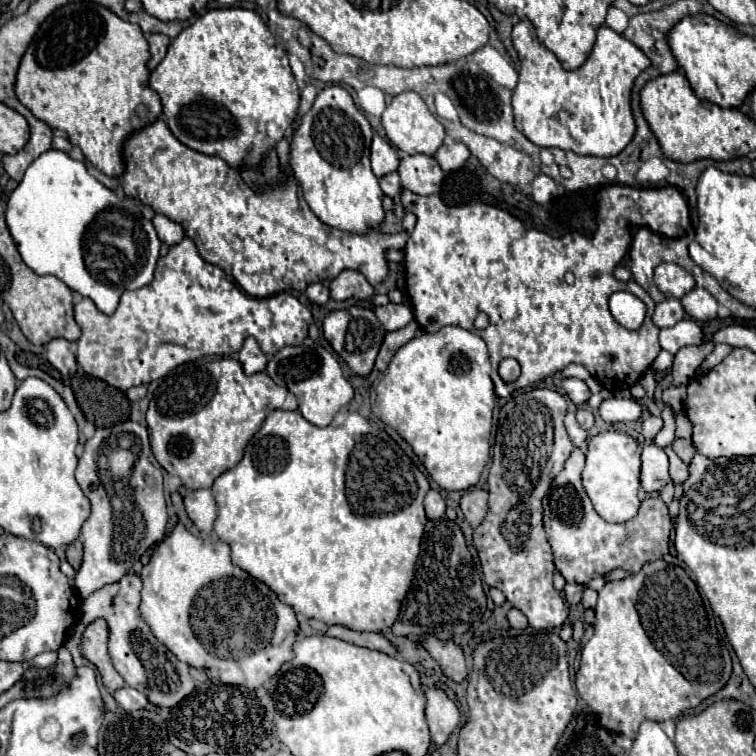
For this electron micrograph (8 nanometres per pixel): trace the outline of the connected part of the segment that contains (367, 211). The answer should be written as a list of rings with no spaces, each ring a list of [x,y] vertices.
[[[342,85],[324,87],[312,107],[302,115],[300,125],[292,131],[290,139],[290,169],[294,179],[300,183],[304,199],[314,215],[326,223],[328,227],[336,227],[354,235],[366,235],[372,229],[380,229],[384,223],[382,209],[382,189],[378,185],[376,175],[370,169],[370,143],[372,143],[372,127],[364,113],[354,105],[352,95]]]

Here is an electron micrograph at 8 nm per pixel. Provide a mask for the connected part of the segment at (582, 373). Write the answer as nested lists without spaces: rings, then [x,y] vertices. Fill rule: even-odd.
[[[572,363],[567,366],[562,371],[562,375],[566,378],[578,377],[578,379],[582,379],[583,381],[586,381],[590,377],[590,373],[586,370],[585,367],[575,363]]]

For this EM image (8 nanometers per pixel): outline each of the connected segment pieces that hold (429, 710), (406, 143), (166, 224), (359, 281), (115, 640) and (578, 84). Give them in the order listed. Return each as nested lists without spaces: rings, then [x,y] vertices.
[[[426,687],[426,721],[432,733],[432,741],[436,745],[446,743],[448,735],[456,729],[460,721],[458,707],[442,689]]]
[[[404,91],[388,103],[388,107],[382,115],[382,125],[386,129],[386,135],[388,135],[390,143],[396,145],[406,155],[416,155],[416,153],[434,155],[436,149],[440,149],[440,145],[444,143],[444,137],[446,137],[444,127],[440,125],[440,121],[428,111],[422,97],[414,91]]]
[[[154,215],[152,223],[154,223],[154,229],[156,229],[156,233],[158,233],[158,237],[160,237],[162,243],[166,243],[166,245],[172,247],[172,245],[178,245],[178,243],[184,239],[182,227],[180,227],[178,223],[170,221],[168,217],[164,217],[164,215]]]
[[[342,271],[332,283],[330,283],[330,295],[336,301],[344,301],[344,299],[368,299],[372,297],[374,287],[366,281],[366,277],[362,273],[356,271]]]
[[[134,573],[124,575],[120,583],[102,587],[82,603],[82,621],[88,625],[90,621],[102,617],[108,623],[108,655],[126,685],[140,689],[148,701],[158,707],[174,707],[192,693],[196,683],[190,675],[190,665],[170,653],[168,647],[154,637],[152,629],[148,629],[144,617],[140,617],[140,589],[142,581]]]
[[[520,19],[512,29],[512,41],[520,57],[520,81],[512,95],[514,105],[514,123],[516,129],[522,131],[532,143],[538,147],[558,147],[574,151],[576,155],[598,155],[598,157],[612,157],[618,155],[634,137],[636,123],[630,107],[630,95],[636,77],[648,69],[648,57],[632,45],[624,35],[616,33],[614,29],[602,25],[598,29],[598,37],[588,61],[574,69],[566,71],[560,61],[544,49],[532,35],[532,23],[528,19]]]

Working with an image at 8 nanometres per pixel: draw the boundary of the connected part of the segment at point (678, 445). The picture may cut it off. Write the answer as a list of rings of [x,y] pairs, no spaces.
[[[676,439],[674,443],[672,443],[672,449],[674,449],[674,453],[684,461],[684,463],[688,463],[690,459],[692,459],[692,455],[694,455],[694,443],[690,441],[690,439]]]

